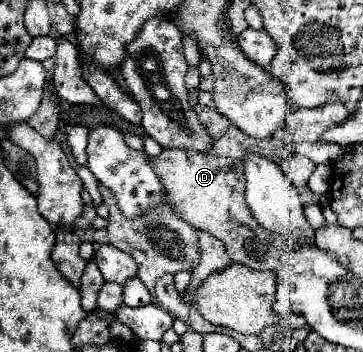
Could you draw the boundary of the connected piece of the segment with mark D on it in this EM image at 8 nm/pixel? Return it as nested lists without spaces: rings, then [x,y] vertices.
[[[164,148],[160,156],[150,156],[148,164],[158,174],[168,206],[180,220],[222,240],[232,262],[252,270],[264,270],[264,262],[270,260],[270,244],[274,238],[252,218],[252,212],[248,210],[244,200],[246,182],[242,160],[218,158],[210,152]]]

